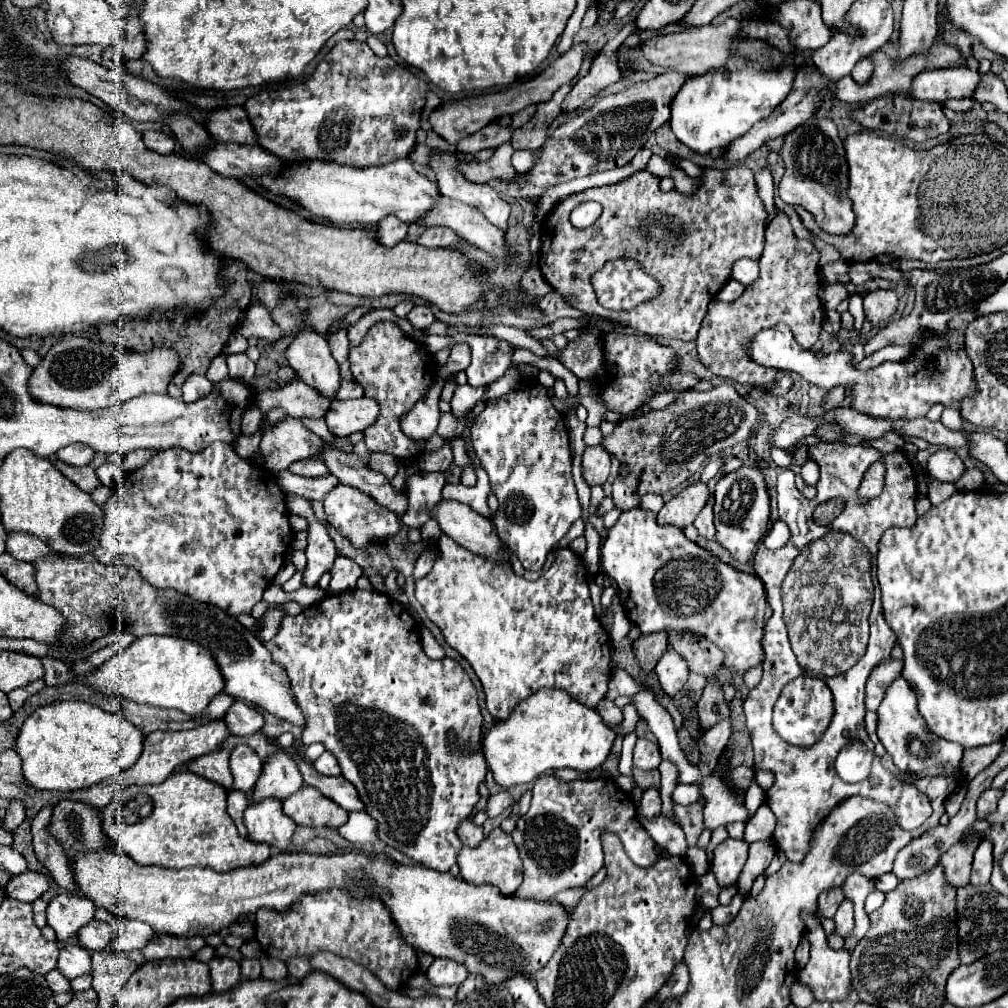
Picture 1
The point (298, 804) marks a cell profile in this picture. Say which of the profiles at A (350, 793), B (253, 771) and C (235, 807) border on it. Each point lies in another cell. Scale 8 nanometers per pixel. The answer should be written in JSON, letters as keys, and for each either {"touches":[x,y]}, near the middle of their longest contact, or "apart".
{"A":{"touches":[327,797]},"B":"apart","C":"apart"}

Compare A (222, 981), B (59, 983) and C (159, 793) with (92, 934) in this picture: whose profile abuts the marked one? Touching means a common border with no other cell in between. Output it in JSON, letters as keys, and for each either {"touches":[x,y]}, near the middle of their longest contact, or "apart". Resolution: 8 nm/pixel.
{"A":"apart","B":"apart","C":"apart"}

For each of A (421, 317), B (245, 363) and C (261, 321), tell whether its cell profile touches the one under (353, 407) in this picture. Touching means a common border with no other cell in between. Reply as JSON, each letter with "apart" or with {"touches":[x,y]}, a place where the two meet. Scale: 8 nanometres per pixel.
{"A":"apart","B":"apart","C":"apart"}

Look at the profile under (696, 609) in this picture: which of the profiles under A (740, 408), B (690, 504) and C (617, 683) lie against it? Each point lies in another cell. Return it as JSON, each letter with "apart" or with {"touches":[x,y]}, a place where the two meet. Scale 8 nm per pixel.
{"A":{"touches":[630,509]},"B":{"touches":[666,525]},"C":"apart"}

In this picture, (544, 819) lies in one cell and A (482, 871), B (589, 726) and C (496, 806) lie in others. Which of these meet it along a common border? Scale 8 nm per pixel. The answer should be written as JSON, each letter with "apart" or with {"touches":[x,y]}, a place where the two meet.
{"A":{"touches":[521,861]},"B":{"touches":[543,774]},"C":"apart"}

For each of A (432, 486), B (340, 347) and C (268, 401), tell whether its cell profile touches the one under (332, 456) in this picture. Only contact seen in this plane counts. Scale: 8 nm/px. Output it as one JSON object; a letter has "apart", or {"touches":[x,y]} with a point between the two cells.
{"A":{"touches":[406,503]},"B":"apart","C":"apart"}

